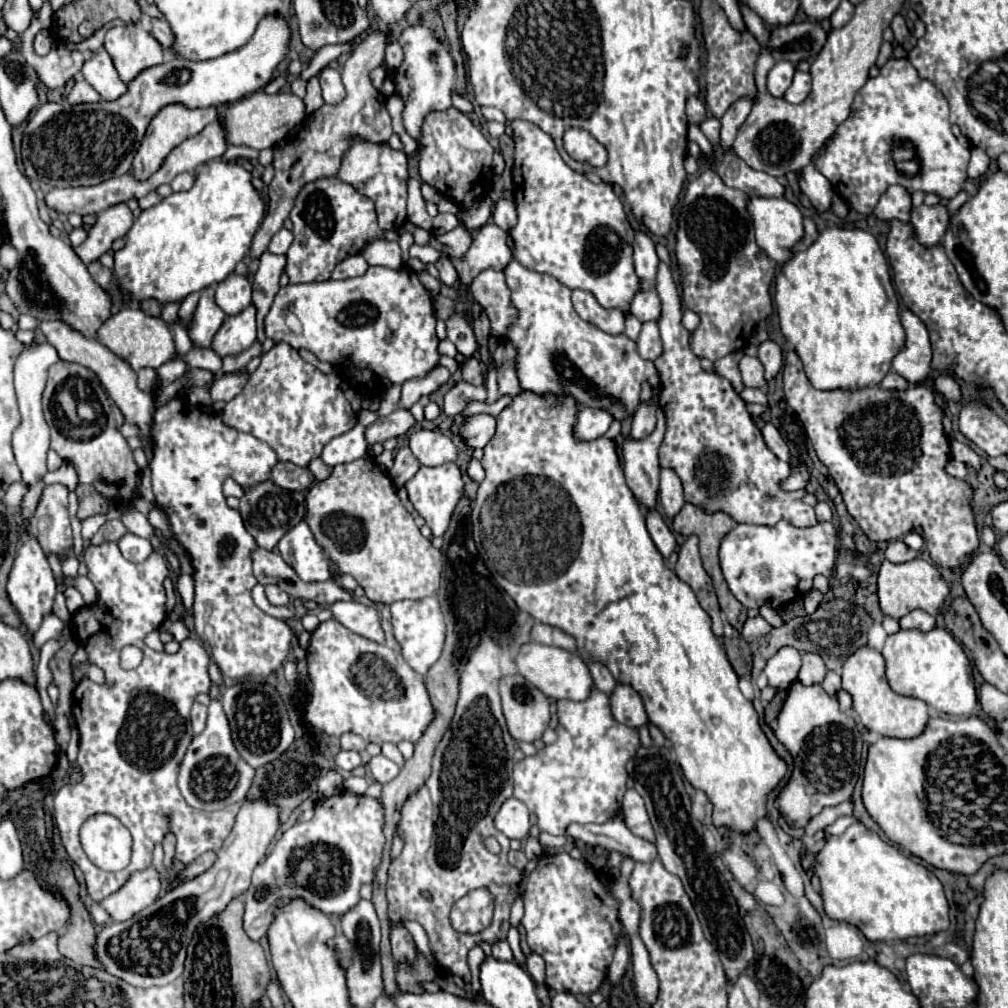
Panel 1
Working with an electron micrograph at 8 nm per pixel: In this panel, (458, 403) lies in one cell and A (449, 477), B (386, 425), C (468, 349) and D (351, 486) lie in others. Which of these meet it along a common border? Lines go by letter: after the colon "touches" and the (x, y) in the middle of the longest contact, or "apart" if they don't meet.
A: apart
B: apart
C: apart
D: apart

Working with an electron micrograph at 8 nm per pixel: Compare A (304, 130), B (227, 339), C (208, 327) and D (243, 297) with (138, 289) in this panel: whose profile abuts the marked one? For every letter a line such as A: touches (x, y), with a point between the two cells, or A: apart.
A: touches (258, 226)
B: apart
C: touches (205, 287)
D: touches (225, 278)

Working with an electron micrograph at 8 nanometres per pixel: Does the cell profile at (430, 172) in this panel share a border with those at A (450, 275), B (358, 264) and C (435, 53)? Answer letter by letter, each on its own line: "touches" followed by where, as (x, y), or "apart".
A: apart
B: apart
C: touches (427, 114)

